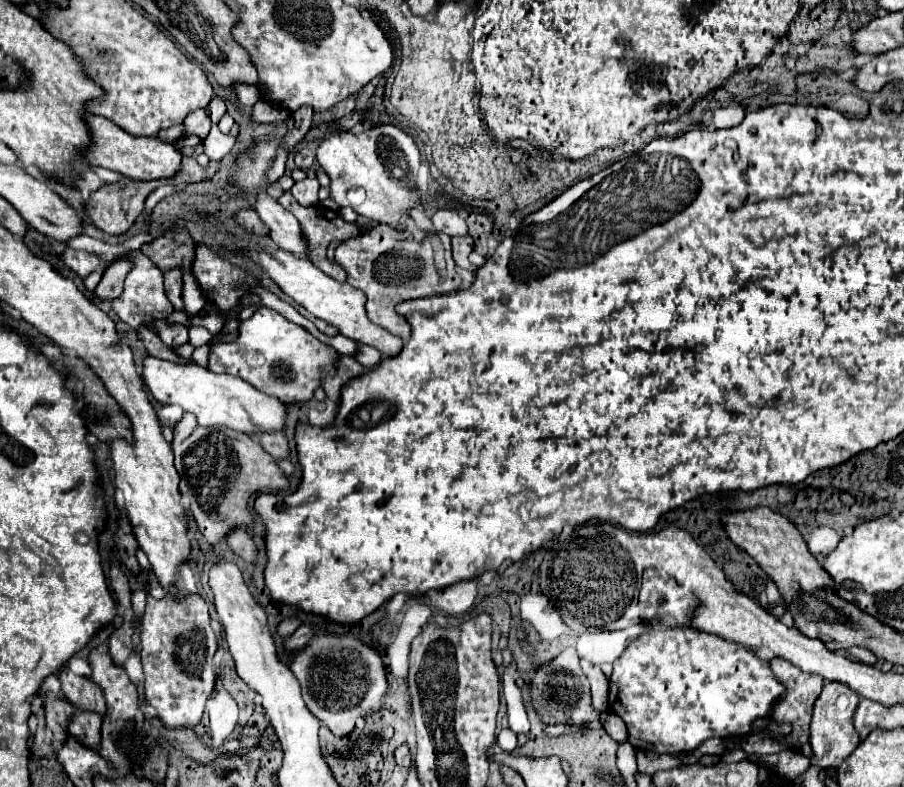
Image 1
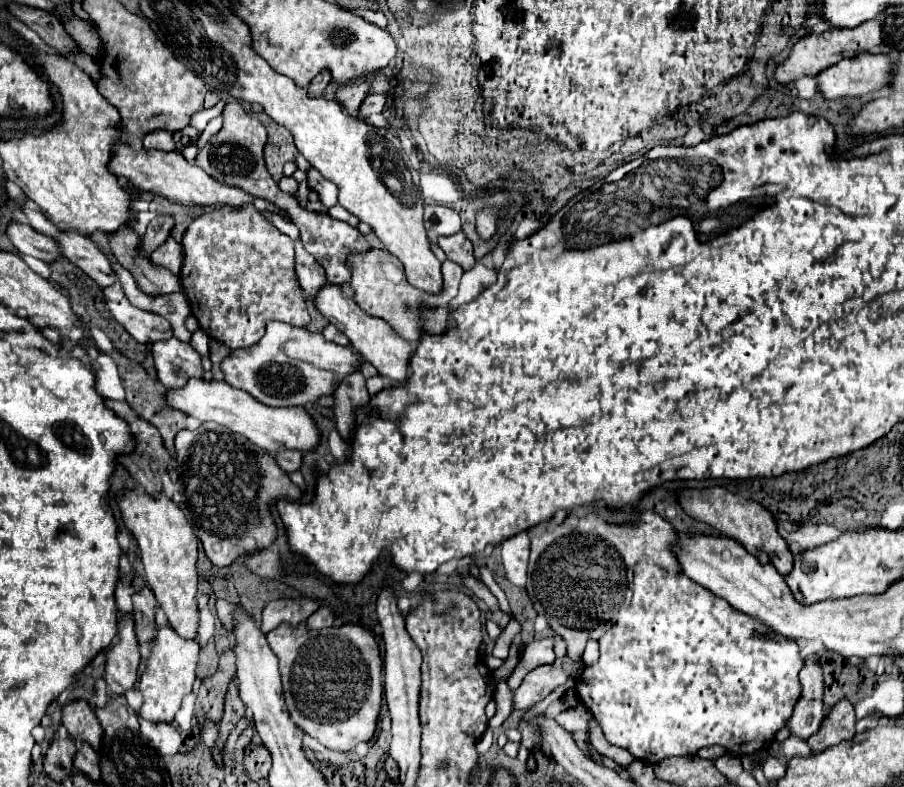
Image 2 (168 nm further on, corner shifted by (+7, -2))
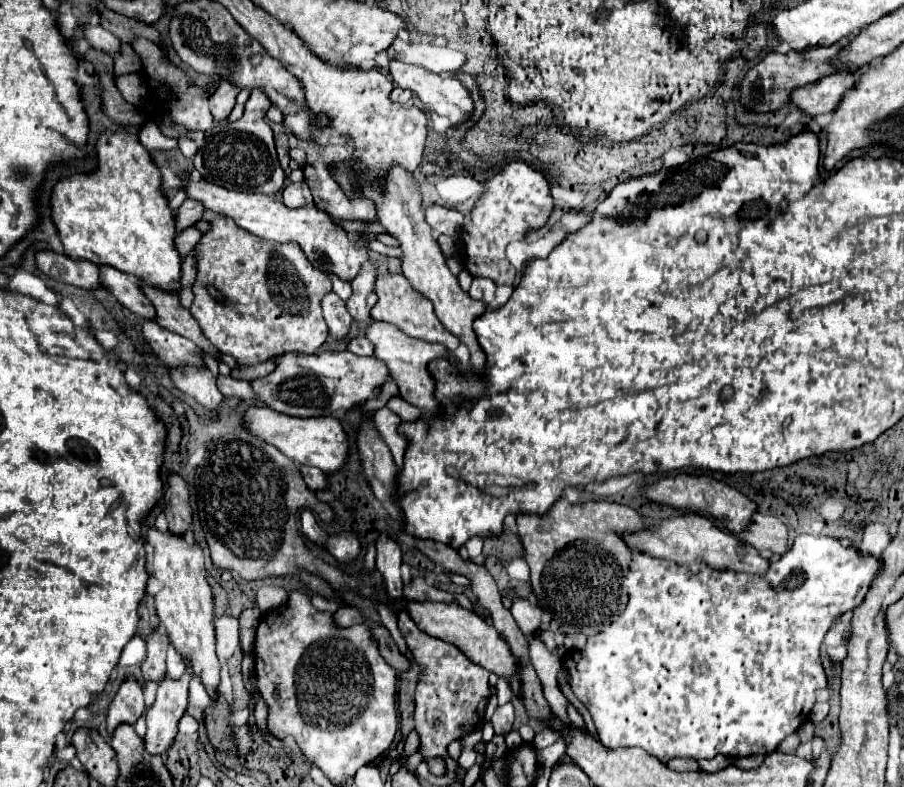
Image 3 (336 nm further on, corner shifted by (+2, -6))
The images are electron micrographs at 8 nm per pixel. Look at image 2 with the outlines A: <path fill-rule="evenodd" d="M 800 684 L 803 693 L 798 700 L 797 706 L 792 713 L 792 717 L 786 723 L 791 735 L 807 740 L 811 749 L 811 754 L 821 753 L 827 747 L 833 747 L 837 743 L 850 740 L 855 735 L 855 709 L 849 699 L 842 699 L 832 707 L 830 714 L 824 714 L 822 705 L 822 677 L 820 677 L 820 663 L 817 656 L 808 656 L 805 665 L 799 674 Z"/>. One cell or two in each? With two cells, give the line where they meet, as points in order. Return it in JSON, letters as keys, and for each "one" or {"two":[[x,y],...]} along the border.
{"A":{"two":[[825,715],[819,728],[807,740]]}}

